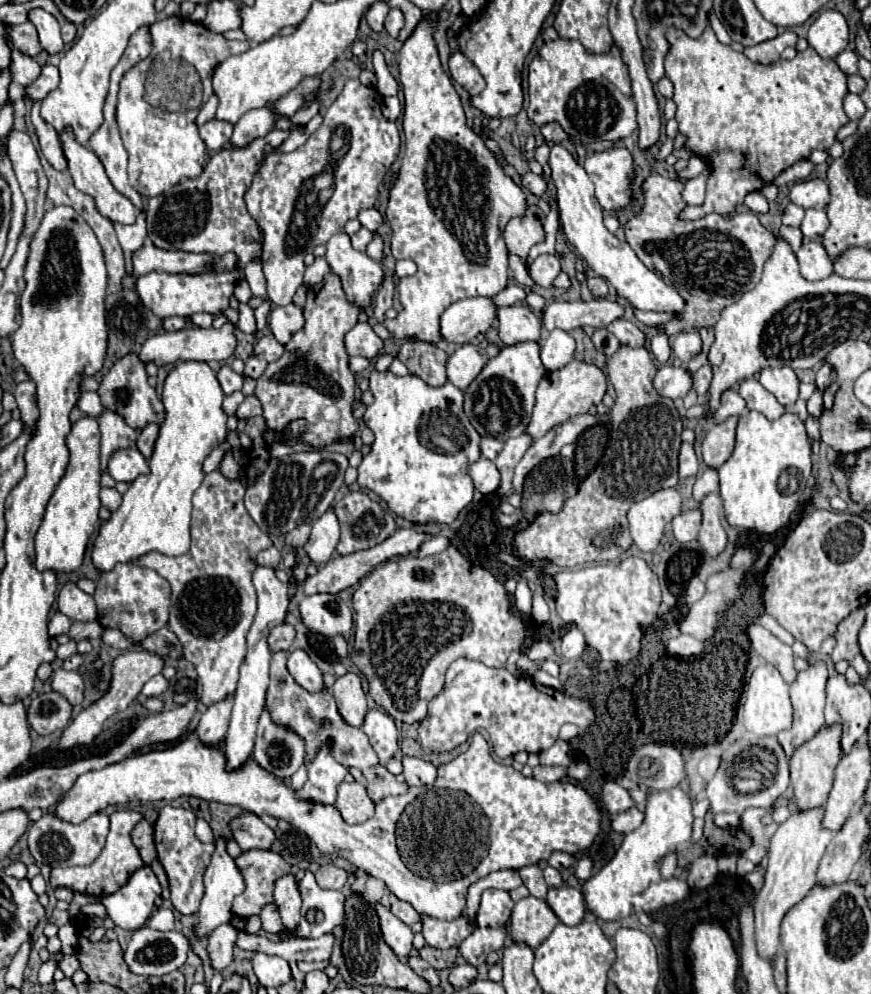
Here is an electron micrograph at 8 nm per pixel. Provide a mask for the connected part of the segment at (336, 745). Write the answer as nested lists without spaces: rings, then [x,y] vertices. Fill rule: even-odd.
[[[285,651],[273,653],[273,657],[271,657],[271,681],[269,681],[269,687],[267,687],[267,707],[273,715],[273,719],[277,719],[277,723],[285,723],[285,727],[293,727],[301,737],[305,737],[305,741],[309,743],[307,761],[313,759],[313,755],[317,753],[317,747],[321,743],[331,739],[335,759],[345,767],[357,767],[357,769],[363,771],[365,779],[367,779],[367,791],[369,791],[369,797],[373,801],[379,801],[379,799],[389,797],[389,795],[401,795],[401,783],[385,767],[381,767],[377,763],[377,755],[369,747],[369,739],[365,739],[365,733],[359,727],[357,729],[349,727],[341,719],[337,705],[333,703],[331,691],[323,689],[321,695],[313,695],[313,693],[305,691],[289,675],[285,663],[287,663]],[[373,779],[377,779],[377,783],[373,783]]]

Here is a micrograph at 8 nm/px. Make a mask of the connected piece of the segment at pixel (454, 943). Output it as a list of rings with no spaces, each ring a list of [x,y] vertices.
[[[423,915],[423,937],[427,945],[437,947],[437,949],[449,949],[449,947],[459,947],[461,941],[473,933],[473,925],[467,919],[467,915],[461,915],[459,919],[453,921],[441,921]]]

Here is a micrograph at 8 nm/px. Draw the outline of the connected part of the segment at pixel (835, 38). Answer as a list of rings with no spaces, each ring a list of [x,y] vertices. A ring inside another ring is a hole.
[[[835,9],[821,11],[809,27],[807,41],[821,57],[837,57],[849,43],[849,27],[845,17]]]

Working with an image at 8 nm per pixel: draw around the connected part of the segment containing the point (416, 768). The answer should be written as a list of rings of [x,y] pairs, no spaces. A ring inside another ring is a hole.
[[[403,757],[403,775],[411,787],[431,785],[437,779],[437,767],[417,757]]]

